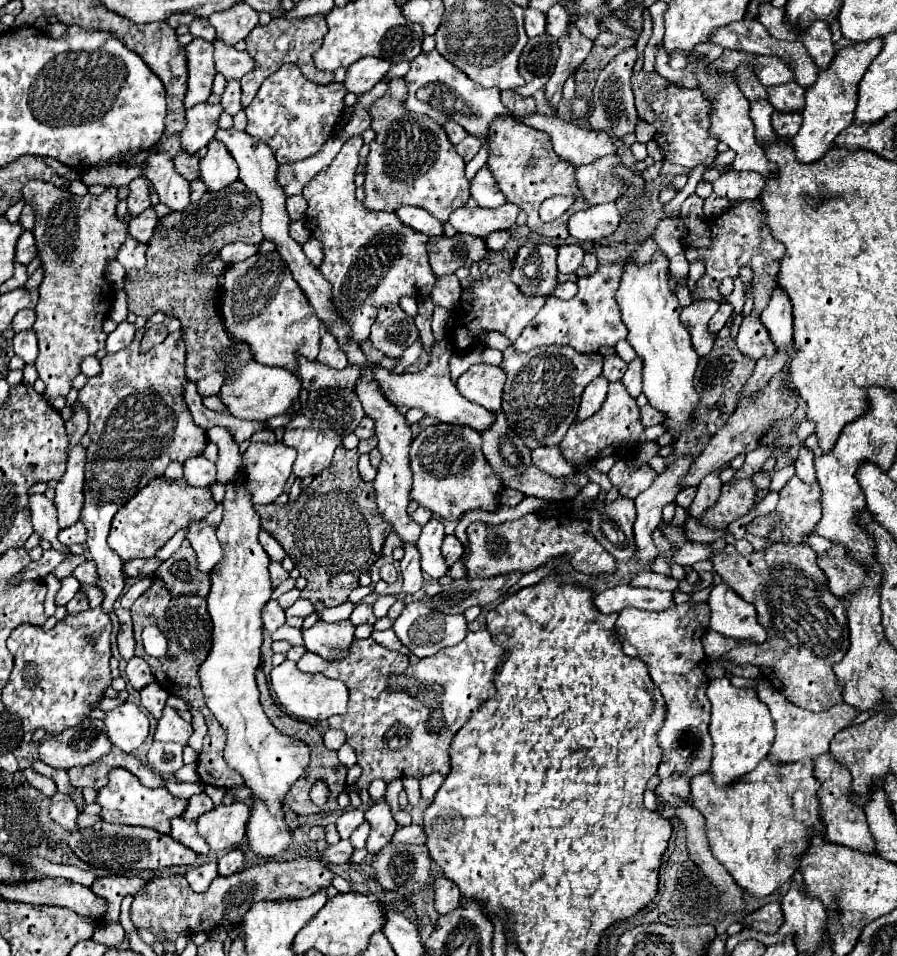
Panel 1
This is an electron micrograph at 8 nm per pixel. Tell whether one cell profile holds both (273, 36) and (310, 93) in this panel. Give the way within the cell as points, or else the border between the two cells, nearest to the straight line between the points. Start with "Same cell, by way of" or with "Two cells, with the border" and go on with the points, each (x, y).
Two cells, with the border (245, 109), (256, 97), (262, 82), (287, 63), (296, 64), (302, 71), (302, 74), (316, 84), (328, 85), (333, 84), (335, 81)

